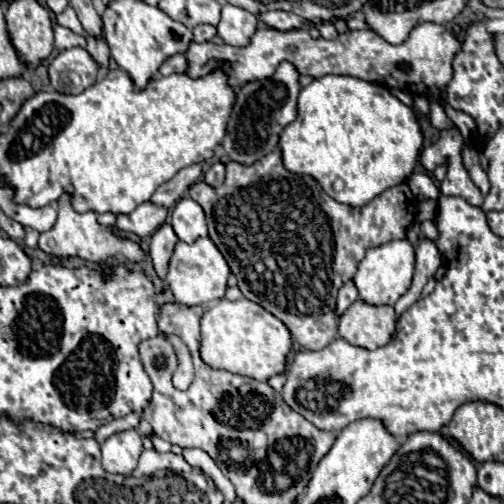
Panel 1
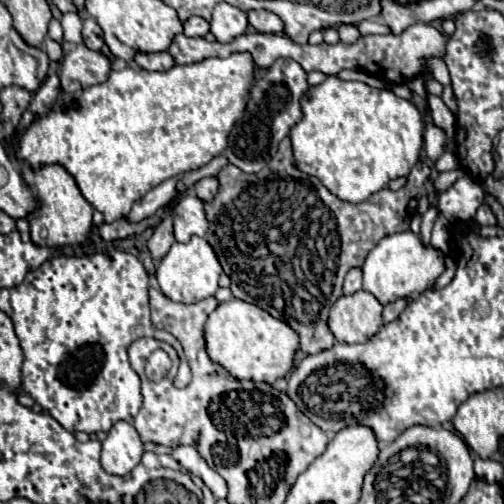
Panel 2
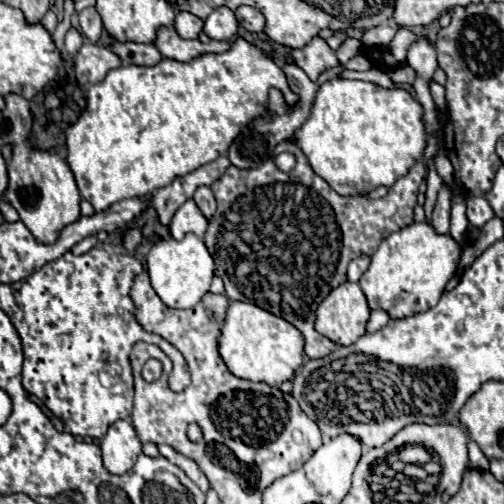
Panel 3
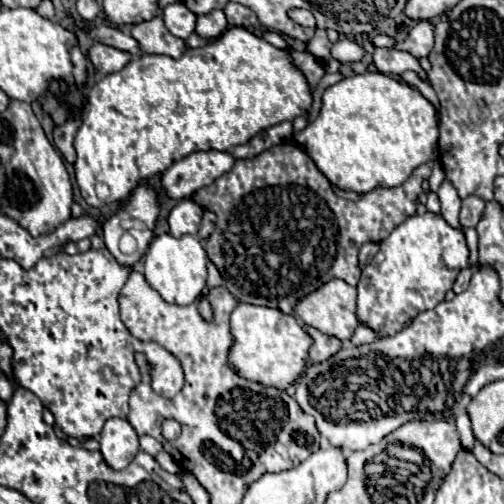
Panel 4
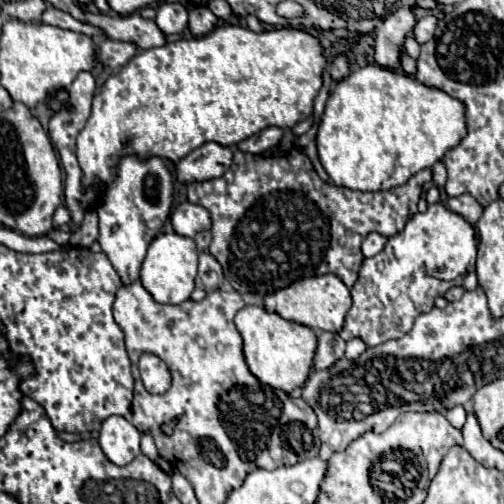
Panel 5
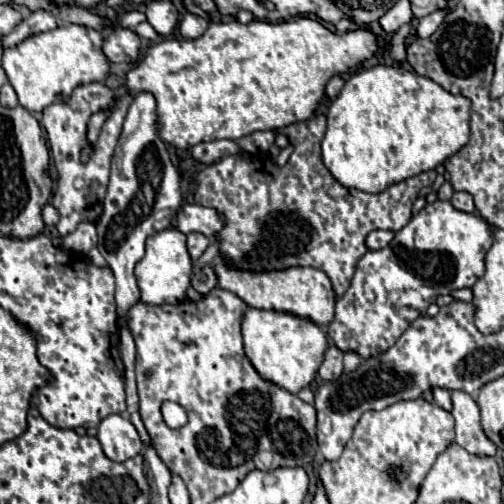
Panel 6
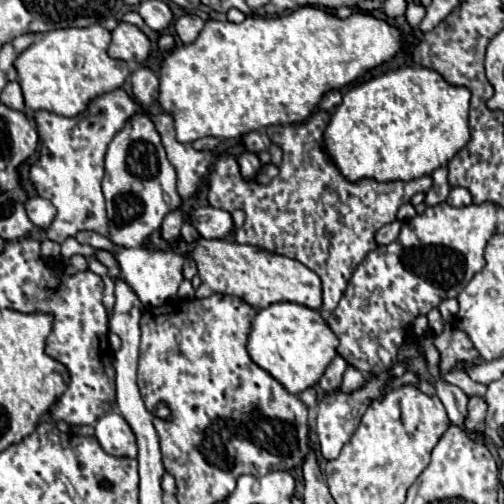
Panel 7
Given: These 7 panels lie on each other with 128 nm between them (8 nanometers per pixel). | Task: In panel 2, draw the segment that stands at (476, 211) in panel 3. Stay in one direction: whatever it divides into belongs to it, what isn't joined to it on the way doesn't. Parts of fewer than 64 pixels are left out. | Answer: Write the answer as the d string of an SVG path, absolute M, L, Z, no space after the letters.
M482 204L476 212L476 222L480 226L496 226L496 216L492 214L492 210L486 204Z

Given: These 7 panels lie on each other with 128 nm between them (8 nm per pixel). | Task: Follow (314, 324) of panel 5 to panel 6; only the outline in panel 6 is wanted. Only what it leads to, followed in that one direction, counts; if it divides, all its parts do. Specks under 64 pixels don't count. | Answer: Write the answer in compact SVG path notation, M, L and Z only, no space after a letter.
M220 260L216 266L218 274L218 286L224 290L230 290L238 294L248 306L260 308L260 310L276 310L276 312L286 312L294 314L306 320L312 320L314 324L326 328L334 320L334 310L336 310L336 294L332 292L332 282L328 280L326 272L320 272L316 268L288 268L282 272L262 272L262 274L252 274L252 272L242 272L234 270Z

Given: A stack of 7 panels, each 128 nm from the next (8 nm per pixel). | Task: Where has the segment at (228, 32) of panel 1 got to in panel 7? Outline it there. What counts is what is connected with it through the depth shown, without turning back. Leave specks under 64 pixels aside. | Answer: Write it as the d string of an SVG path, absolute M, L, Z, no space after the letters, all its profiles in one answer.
M184 14L184 16L180 16L180 18L176 20L174 30L176 30L178 38L180 38L184 44L190 44L192 40L196 40L196 36L198 36L200 30L202 30L202 26L204 26L204 20L202 20L200 16L196 16L196 14Z

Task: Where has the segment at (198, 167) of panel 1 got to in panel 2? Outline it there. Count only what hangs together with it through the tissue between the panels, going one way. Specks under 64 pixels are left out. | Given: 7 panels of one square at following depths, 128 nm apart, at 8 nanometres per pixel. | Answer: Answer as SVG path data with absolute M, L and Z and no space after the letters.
M178 178L166 180L164 184L152 188L144 198L140 198L140 200L132 206L128 218L130 218L132 222L140 222L140 220L152 216L154 212L158 212L160 208L166 208L176 196L178 196Z

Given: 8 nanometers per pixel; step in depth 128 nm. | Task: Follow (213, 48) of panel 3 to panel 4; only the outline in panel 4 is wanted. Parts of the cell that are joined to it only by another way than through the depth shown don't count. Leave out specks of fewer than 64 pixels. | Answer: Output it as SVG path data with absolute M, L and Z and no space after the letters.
M160 18L136 24L130 28L130 32L138 40L140 50L144 54L166 54L172 58L180 58L188 50L186 42L172 36L164 28L164 20L160 20Z

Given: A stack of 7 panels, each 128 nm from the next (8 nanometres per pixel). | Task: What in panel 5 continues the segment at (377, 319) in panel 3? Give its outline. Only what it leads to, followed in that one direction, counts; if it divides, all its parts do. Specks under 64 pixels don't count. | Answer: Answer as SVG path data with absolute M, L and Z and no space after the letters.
M350 340L350 342L346 344L346 358L348 358L348 360L354 360L354 358L358 358L364 350L366 350L364 340Z

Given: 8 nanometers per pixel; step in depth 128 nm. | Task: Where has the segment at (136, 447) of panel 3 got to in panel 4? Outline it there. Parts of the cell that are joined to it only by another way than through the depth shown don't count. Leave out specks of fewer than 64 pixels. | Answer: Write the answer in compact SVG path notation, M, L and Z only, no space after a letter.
M110 418L100 434L100 452L106 464L114 470L124 470L138 454L140 444L128 420Z

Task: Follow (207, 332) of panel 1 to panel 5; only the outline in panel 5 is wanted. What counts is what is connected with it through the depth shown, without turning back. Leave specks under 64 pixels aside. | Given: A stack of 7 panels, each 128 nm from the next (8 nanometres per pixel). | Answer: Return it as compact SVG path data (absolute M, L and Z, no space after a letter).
M246 304L236 312L234 324L244 340L246 364L262 384L290 392L306 382L316 352L316 334L312 328L284 320L280 314L268 312L262 304Z

